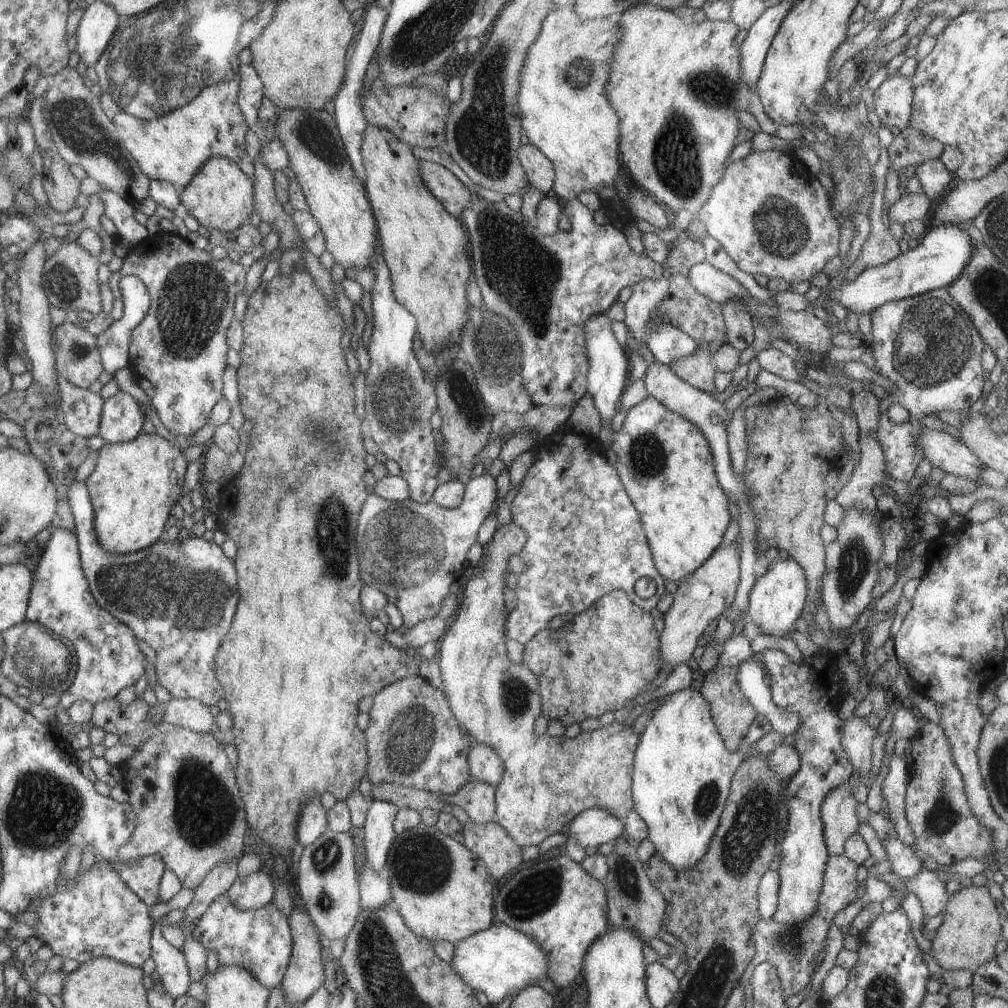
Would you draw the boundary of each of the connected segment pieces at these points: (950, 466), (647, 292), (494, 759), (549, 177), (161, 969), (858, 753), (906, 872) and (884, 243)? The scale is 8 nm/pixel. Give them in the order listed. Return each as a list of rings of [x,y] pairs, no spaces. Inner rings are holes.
[[[923,427],[921,434],[915,438],[915,444],[931,467],[957,476],[967,476],[967,480],[971,482],[982,482],[979,472],[983,470],[983,464],[953,431],[937,431]]]
[[[641,279],[632,284],[632,293],[624,302],[623,326],[626,335],[631,336],[638,344],[643,345],[646,339],[646,321],[651,310],[657,307],[658,302],[667,294],[668,279]]]
[[[473,742],[467,754],[467,764],[472,778],[487,782],[493,787],[503,776],[503,762],[499,755],[481,742]]]
[[[531,143],[520,145],[518,159],[525,172],[527,186],[539,190],[542,195],[550,194],[554,179],[554,168],[551,161]]]
[[[153,921],[150,945],[150,956],[161,986],[172,999],[185,995],[190,984],[185,957],[163,938],[161,927],[159,924],[156,925],[155,921]]]
[[[851,717],[841,726],[841,746],[860,779],[871,770],[871,742],[876,732],[862,717]]]
[[[892,829],[888,832],[888,836],[881,842],[883,850],[885,851],[886,859],[890,867],[889,873],[897,875],[899,879],[911,878],[919,871],[924,870],[921,868],[919,858],[913,854],[910,846],[905,846],[895,834]]]
[[[884,160],[873,166],[877,172],[877,183],[874,187],[873,200],[869,204],[868,220],[870,228],[859,254],[848,268],[843,268],[842,278],[849,282],[868,266],[881,266],[899,254],[897,240],[893,238],[889,229],[884,226],[881,215],[885,212],[883,200],[884,175],[887,173],[888,163]]]

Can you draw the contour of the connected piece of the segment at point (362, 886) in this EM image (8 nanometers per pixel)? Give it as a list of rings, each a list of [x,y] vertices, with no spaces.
[[[367,862],[356,869],[360,905],[363,910],[377,910],[385,904],[392,904],[391,887],[386,878],[373,872]]]

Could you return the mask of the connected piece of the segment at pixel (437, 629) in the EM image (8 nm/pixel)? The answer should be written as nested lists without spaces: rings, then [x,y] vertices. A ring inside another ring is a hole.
[[[439,616],[425,619],[417,622],[415,626],[411,626],[406,634],[402,634],[401,630],[391,630],[386,632],[384,638],[387,639],[389,644],[392,644],[399,650],[406,648],[417,649],[423,646],[426,642],[438,643],[443,636],[443,630],[449,622]]]

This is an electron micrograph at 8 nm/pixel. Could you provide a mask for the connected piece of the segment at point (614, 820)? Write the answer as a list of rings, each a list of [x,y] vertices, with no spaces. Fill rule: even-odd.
[[[592,808],[571,818],[567,822],[565,830],[567,830],[563,835],[565,840],[575,838],[581,848],[586,846],[598,847],[603,843],[611,843],[617,836],[622,836],[624,822],[605,810]]]

